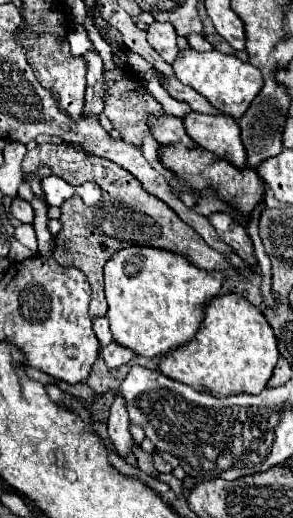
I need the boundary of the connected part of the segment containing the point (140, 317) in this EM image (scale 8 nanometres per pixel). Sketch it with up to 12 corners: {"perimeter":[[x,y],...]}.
{"perimeter":[[127,247],[105,263],[117,343],[143,357],[193,339],[225,275]]}

